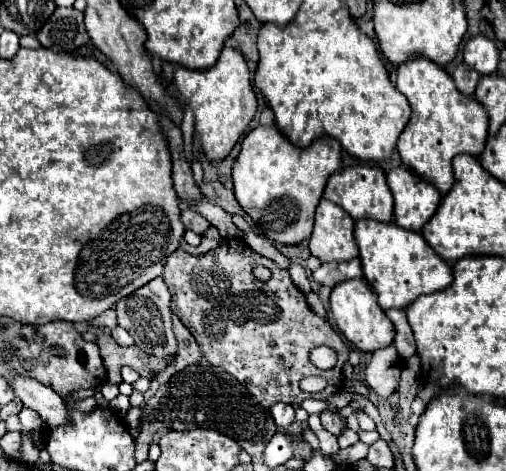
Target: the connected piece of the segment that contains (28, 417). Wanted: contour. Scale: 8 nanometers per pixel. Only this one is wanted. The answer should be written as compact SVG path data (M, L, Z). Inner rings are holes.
M22 408L22 412L18 414L20 416L20 422L26 430L34 430L34 428L40 428L42 422L40 422L40 416L34 412L34 410L28 410L28 408Z

